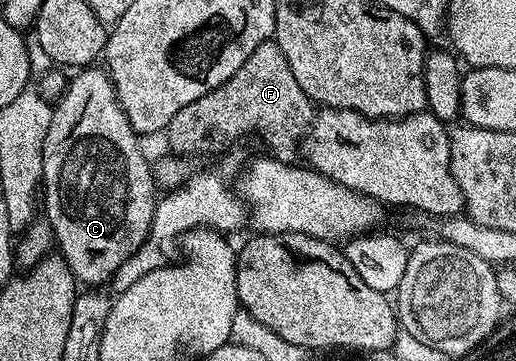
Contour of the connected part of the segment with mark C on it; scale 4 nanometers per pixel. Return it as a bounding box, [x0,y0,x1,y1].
[42,67,158,287]

